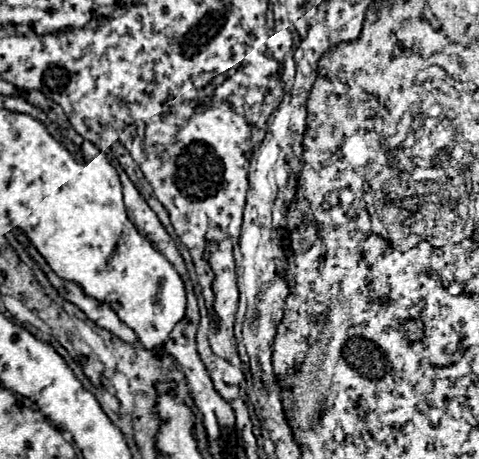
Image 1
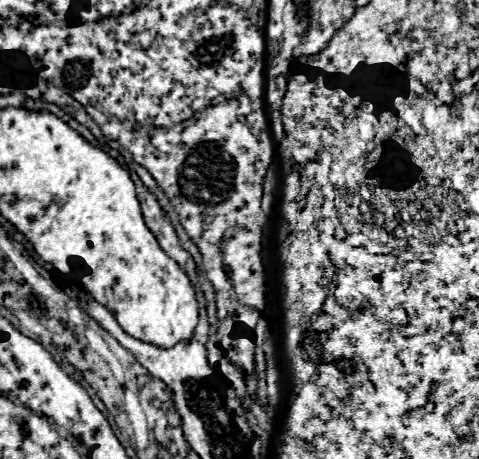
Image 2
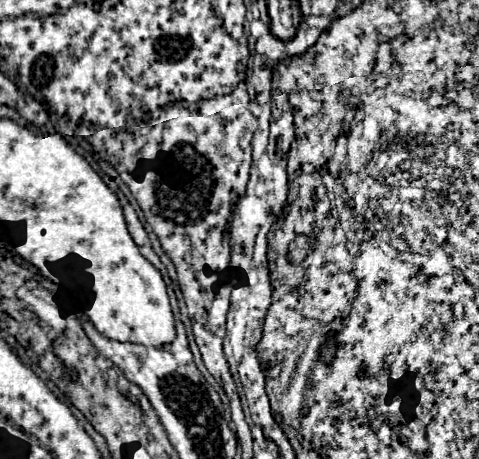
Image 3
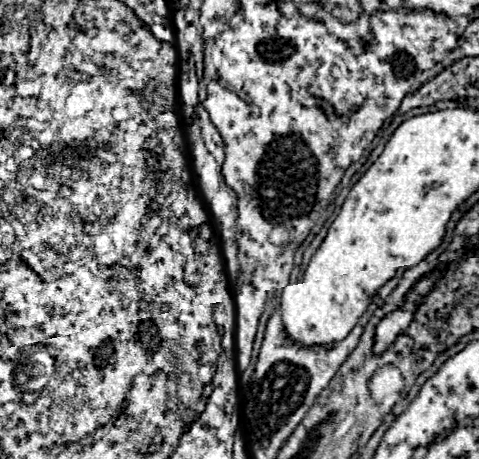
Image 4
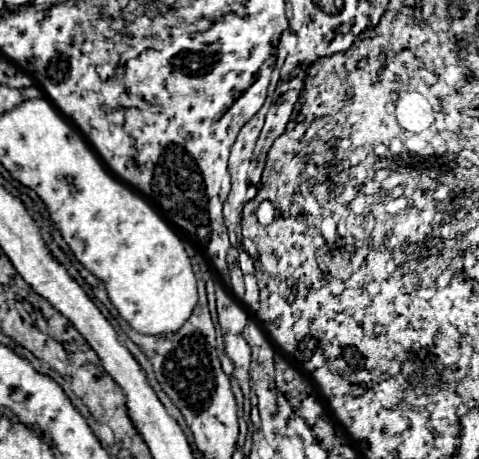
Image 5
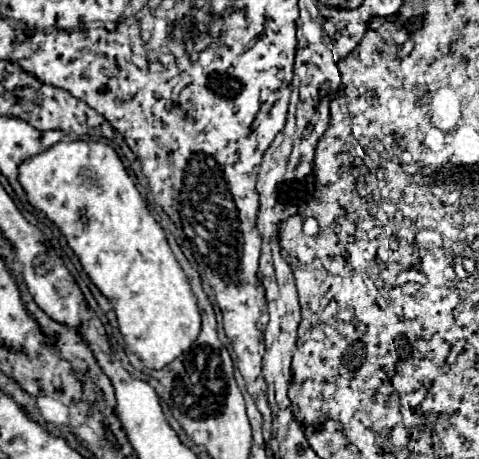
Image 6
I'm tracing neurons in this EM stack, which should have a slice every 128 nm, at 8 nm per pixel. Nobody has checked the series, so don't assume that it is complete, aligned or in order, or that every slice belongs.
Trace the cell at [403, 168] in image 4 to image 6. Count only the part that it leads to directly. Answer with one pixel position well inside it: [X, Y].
[83, 188]

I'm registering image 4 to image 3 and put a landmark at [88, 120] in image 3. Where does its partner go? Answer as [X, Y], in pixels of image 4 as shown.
[363, 110]

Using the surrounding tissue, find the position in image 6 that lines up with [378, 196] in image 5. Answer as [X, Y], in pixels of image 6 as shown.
[414, 202]

